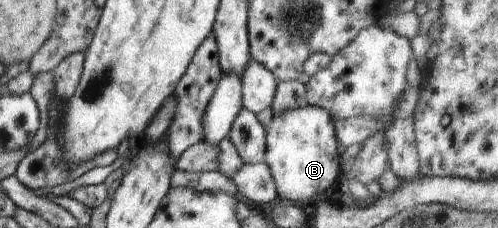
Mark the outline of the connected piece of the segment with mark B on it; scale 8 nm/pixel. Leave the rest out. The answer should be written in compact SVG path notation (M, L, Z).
M309 104L300 107L300 109L288 109L288 111L273 117L272 123L265 129L265 163L270 169L281 202L285 199L288 201L310 201L317 194L332 187L340 173L344 172L341 163L345 162L337 151L338 141L335 135L334 120L324 109Z

